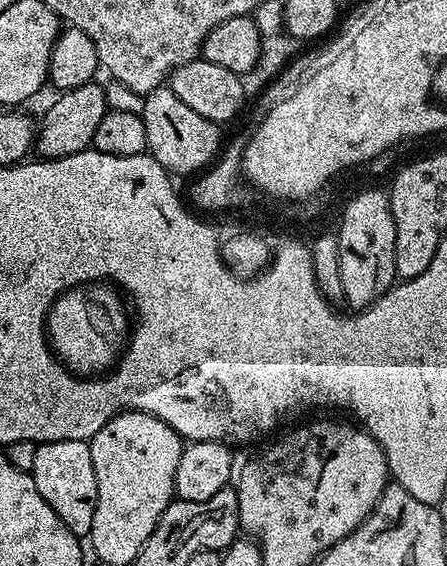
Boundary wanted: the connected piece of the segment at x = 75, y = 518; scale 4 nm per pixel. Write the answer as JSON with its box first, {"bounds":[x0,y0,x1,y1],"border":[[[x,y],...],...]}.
{"bounds":[30,440,98,536],"border":[[[58,440],[57,442],[41,442],[34,452],[34,468],[30,472],[34,480],[34,488],[42,495],[42,500],[54,508],[54,516],[70,528],[77,536],[91,535],[94,524],[94,508],[98,504],[98,480],[94,476],[94,460],[90,456],[90,445],[82,440]]]}

